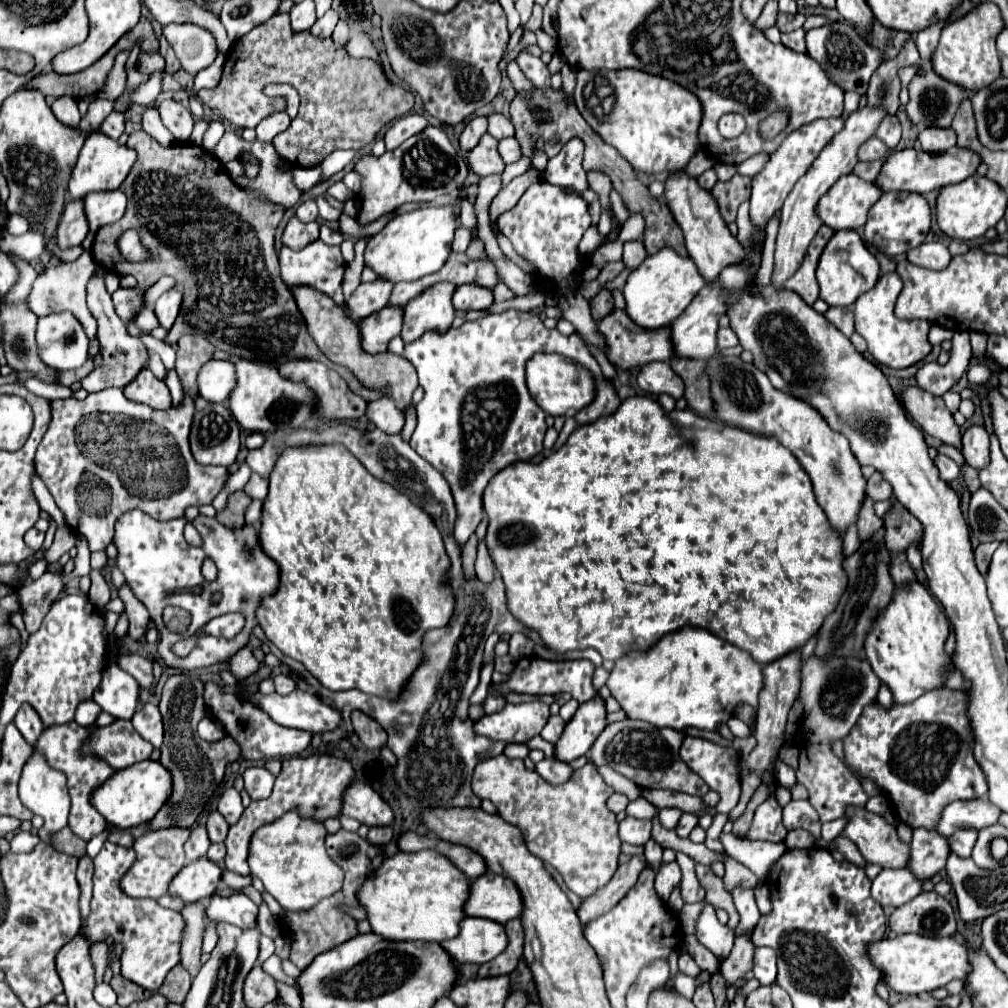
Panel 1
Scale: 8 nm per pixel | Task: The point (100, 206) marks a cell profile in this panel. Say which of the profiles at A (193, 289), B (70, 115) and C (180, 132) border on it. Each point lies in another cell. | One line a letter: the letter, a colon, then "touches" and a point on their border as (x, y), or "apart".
A: touches (122, 215)
B: apart
C: apart

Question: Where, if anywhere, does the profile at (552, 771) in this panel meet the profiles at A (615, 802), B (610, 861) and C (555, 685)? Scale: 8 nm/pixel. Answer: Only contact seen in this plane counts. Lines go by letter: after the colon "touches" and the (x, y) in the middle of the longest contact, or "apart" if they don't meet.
A: apart
B: touches (551, 782)
C: apart

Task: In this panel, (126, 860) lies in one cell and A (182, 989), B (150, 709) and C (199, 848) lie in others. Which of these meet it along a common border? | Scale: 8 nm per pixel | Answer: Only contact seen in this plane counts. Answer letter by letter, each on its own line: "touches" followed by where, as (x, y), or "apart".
A: touches (166, 975)
B: apart
C: apart

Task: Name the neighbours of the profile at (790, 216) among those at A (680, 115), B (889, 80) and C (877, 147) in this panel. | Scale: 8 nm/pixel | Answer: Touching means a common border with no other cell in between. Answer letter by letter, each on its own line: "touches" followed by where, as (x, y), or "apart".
A: apart
B: touches (877, 107)
C: touches (859, 146)

